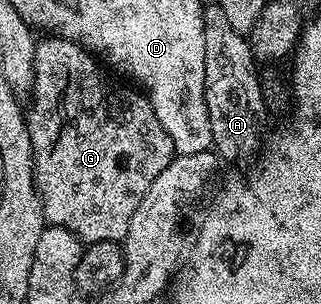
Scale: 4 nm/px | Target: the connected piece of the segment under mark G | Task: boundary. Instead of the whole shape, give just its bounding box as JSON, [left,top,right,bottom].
[26,35,174,243]

